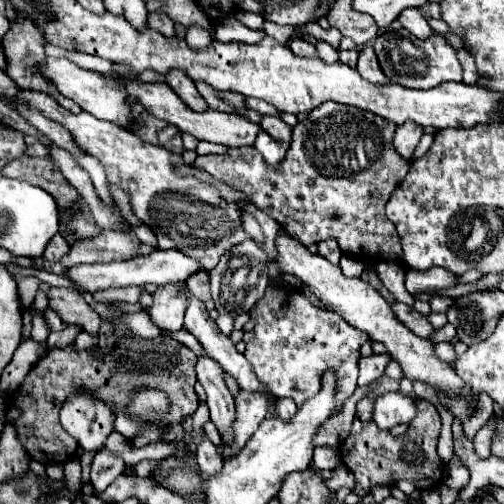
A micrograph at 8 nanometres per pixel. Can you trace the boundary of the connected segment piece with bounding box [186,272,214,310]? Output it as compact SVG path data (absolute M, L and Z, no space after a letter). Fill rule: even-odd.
M196 272L186 280L186 286L190 286L190 292L200 298L206 306L206 310L214 308L212 296L210 296L210 282L208 282L208 274L206 272Z

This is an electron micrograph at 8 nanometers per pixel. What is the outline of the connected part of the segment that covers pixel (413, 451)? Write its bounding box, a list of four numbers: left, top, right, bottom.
[340,376,444,496]

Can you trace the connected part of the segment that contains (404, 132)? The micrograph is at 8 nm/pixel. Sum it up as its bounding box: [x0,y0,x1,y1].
[394,122,422,160]

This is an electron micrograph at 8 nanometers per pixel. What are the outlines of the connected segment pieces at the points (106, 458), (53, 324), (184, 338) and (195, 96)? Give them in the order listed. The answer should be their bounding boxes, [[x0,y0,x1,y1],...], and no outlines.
[[92,448,122,492],[46,307,67,331],[172,328,206,354],[166,70,208,112]]

